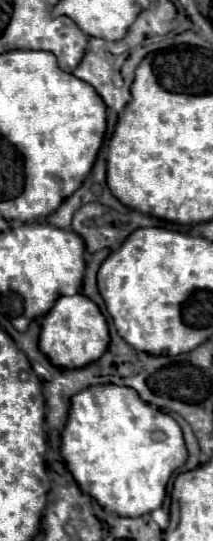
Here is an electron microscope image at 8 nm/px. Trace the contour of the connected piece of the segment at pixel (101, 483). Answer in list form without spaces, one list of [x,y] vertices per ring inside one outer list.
[[[114,384],[90,386],[72,398],[60,452],[80,490],[120,516],[142,516],[160,508],[168,478],[188,458],[178,422],[140,402],[134,390]]]

